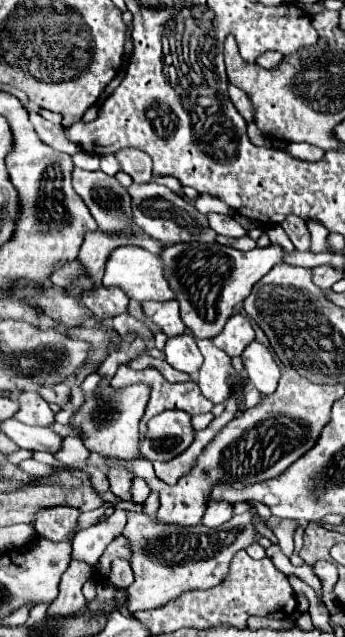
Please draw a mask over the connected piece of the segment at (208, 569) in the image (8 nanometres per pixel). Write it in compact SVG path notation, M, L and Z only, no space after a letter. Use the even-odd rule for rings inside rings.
M129 512L129 522L123 530L123 536L129 536L129 562L135 574L135 582L125 590L127 610L135 614L137 610L159 608L181 596L181 592L217 586L229 572L235 552L253 544L259 534L251 526L251 512L233 516L221 528L211 530L199 530L199 526L161 524L157 516Z

